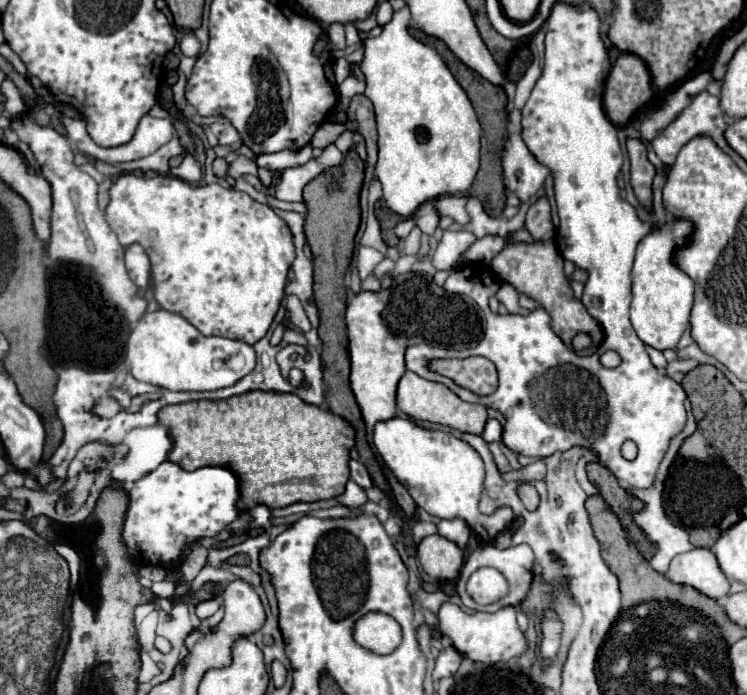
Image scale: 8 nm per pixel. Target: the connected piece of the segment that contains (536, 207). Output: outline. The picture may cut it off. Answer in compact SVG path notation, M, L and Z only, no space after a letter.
M540 196L528 210L526 214L526 224L528 232L536 238L536 240L548 240L554 238L556 230L554 224L550 220L550 202L546 196Z

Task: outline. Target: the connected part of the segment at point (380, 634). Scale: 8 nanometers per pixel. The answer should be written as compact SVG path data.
M368 612L360 616L354 624L354 640L362 648L376 652L380 656L392 654L402 642L402 628L400 624L382 612Z

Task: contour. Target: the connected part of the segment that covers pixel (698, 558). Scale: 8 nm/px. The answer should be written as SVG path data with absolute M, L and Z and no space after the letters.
M694 548L676 556L670 562L666 578L676 584L692 586L714 600L726 596L730 590L730 580L720 572L720 564L716 564L716 556L712 556L708 548Z

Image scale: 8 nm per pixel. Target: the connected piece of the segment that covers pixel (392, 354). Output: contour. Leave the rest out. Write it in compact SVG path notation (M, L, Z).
M408 272L396 276L392 284L394 286L378 292L358 292L346 310L352 362L350 386L362 410L370 444L374 424L392 418L396 412L396 384L406 372L404 352L408 346L428 342L434 346L464 348L466 342L466 346L472 348L484 336L476 304L458 294L442 294L424 274Z

